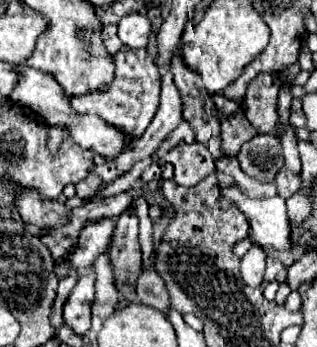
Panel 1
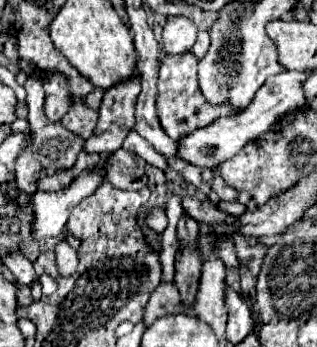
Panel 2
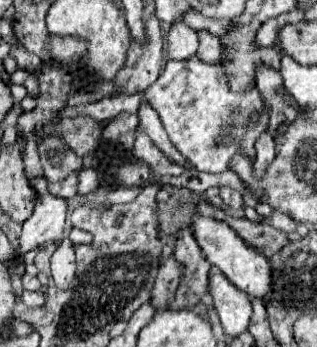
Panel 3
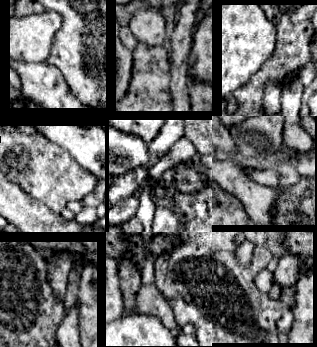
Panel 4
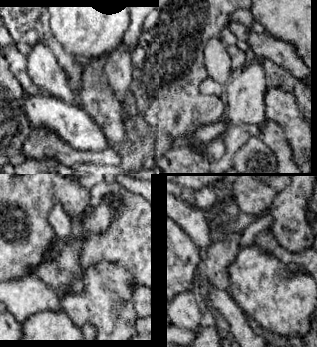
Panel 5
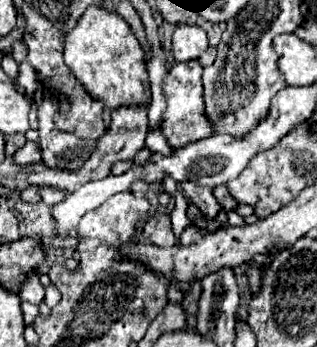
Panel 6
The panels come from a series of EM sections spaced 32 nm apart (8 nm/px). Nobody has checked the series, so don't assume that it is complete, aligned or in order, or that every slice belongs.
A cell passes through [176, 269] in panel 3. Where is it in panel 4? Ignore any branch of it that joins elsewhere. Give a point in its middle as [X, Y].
[150, 302]

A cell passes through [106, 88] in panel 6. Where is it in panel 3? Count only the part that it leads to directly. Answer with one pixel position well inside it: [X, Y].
[83, 9]

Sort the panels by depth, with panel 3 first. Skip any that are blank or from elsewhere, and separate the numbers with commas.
3, 5, 1, 2, 4, 6

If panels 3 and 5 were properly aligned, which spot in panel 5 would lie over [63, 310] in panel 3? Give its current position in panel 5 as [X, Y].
[203, 14]

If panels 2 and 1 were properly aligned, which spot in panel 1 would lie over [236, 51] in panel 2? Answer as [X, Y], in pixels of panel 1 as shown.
[79, 44]

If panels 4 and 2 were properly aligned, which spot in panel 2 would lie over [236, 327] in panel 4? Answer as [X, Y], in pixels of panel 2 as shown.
[75, 331]

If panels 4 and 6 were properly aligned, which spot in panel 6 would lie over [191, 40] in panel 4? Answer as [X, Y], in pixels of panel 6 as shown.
[146, 58]

